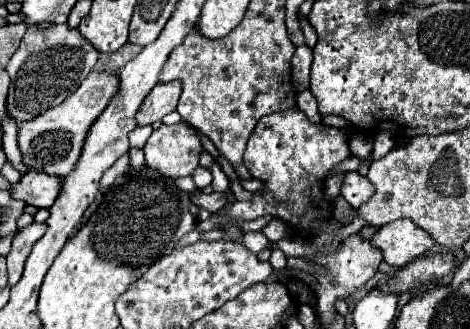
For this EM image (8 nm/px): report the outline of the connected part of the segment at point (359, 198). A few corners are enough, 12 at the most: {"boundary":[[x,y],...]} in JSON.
{"boundary":[[348,172],[342,196],[356,210],[374,194],[374,184]]}

